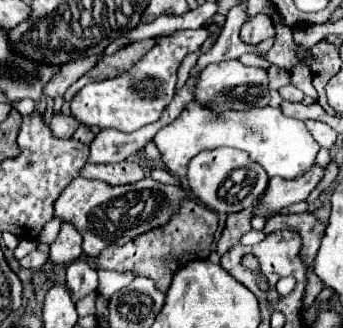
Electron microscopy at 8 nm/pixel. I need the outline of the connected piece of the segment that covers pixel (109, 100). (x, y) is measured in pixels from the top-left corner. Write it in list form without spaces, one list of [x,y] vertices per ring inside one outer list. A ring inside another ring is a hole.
[[[208,28],[198,30],[178,30],[170,36],[160,36],[156,44],[126,72],[112,80],[86,84],[70,102],[72,116],[86,126],[98,128],[116,128],[120,132],[134,132],[146,124],[152,124],[160,118],[162,110],[170,104],[176,90],[176,72],[184,56],[200,52],[202,44],[210,38]],[[138,92],[152,92],[152,96],[142,96]]]

